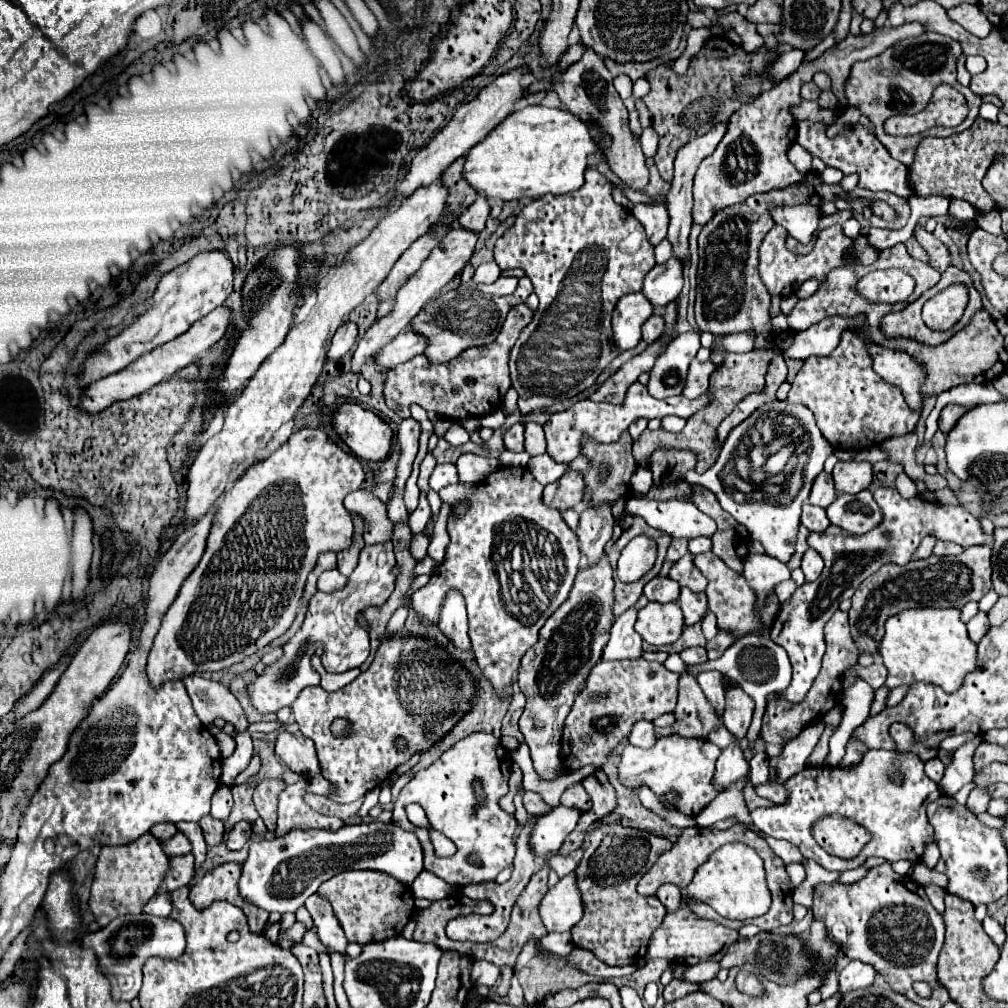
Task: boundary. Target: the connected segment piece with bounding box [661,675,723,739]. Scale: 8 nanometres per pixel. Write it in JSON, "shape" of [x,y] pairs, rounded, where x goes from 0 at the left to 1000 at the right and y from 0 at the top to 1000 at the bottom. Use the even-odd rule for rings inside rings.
{"shape":[[[676,670],[674,674],[674,695],[670,701],[672,717],[668,721],[658,721],[656,727],[672,727],[676,731],[701,733],[711,721],[717,721],[715,713],[701,697],[693,678],[686,670]]]}

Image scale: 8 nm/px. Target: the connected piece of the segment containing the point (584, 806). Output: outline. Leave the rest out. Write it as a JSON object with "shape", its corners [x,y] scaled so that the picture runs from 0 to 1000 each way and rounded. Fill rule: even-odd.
{"shape":[[[564,781],[559,789],[557,789],[557,799],[563,801],[574,801],[576,805],[582,805],[586,801],[586,793],[580,787],[578,781]]]}

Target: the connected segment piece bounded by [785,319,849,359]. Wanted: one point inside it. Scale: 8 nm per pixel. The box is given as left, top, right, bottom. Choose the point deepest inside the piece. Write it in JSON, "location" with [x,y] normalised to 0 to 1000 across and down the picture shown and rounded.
{"location":[812,337]}

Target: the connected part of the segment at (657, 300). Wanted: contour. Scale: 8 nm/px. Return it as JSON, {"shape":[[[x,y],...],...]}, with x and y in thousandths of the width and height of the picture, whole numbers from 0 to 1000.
{"shape":[[[664,257],[660,263],[650,263],[638,283],[638,293],[648,303],[662,303],[664,299],[670,299],[678,285],[678,261],[672,261],[672,257]]]}

